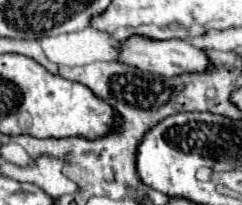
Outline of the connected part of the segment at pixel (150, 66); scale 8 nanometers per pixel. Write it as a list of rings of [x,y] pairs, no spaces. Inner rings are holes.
[[[131,35],[125,41],[121,41],[117,45],[117,61],[143,69],[147,73],[157,73],[157,75],[165,75],[165,77],[173,77],[173,75],[181,75],[181,73],[193,73],[199,69],[207,69],[209,59],[205,55],[203,49],[197,49],[181,39],[165,39],[165,41],[157,41],[157,39],[149,39],[149,37],[141,37],[141,35]]]

